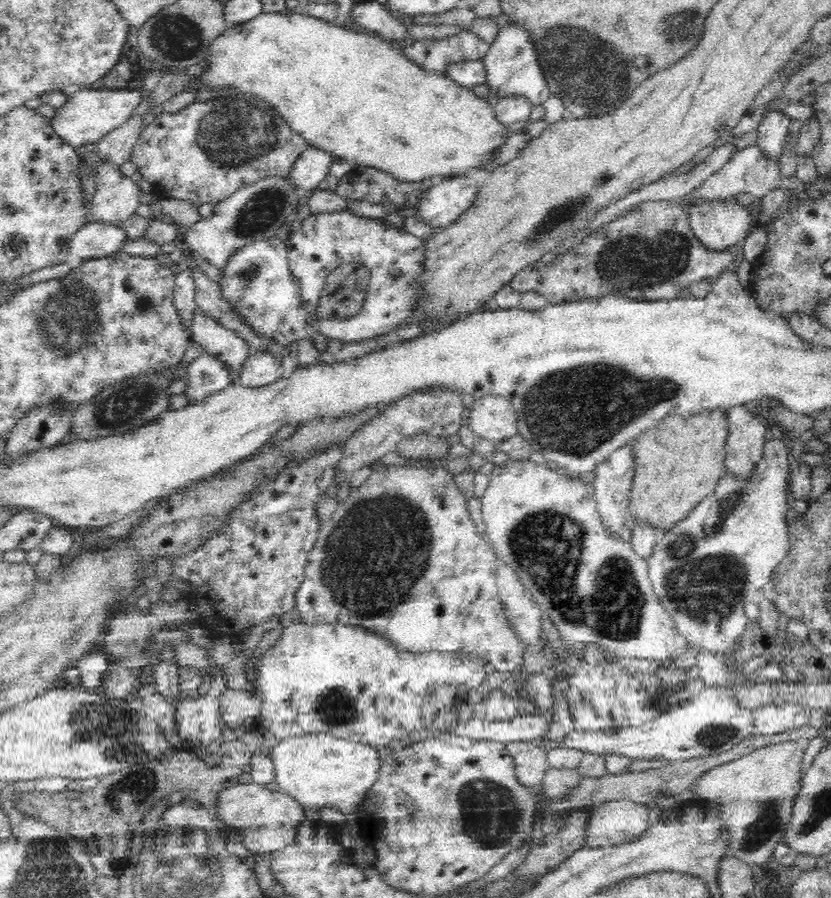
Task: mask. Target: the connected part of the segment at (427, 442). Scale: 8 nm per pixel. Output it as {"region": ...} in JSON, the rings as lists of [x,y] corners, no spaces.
{"region":[[[416,432],[414,436],[406,436],[394,446],[394,451],[411,462],[432,462],[442,460],[450,450],[450,438],[434,436],[429,432]]]}

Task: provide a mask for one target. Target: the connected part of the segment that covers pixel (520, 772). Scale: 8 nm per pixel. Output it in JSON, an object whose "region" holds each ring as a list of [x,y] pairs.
{"region":[[[512,742],[506,744],[509,756],[514,760],[517,780],[527,789],[543,785],[544,772],[548,770],[548,750],[536,742]]]}

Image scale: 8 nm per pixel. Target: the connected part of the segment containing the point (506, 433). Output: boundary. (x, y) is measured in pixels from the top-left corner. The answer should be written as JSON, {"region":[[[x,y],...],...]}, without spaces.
{"region":[[[486,394],[474,400],[469,427],[480,438],[501,441],[519,432],[516,409],[507,396]]]}

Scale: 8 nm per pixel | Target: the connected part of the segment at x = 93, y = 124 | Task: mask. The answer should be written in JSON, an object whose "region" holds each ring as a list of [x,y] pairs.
{"region":[[[82,87],[72,96],[68,102],[59,109],[51,118],[51,125],[56,134],[59,134],[68,144],[74,147],[88,143],[97,143],[100,138],[112,132],[115,128],[128,122],[128,119],[139,109],[139,104],[144,100],[146,93],[142,90],[122,88],[122,90],[88,90],[91,87]]]}

